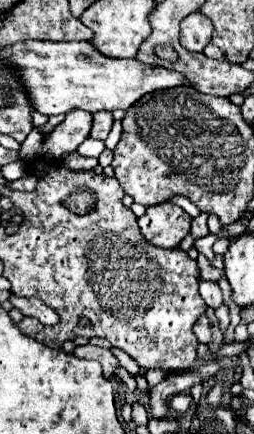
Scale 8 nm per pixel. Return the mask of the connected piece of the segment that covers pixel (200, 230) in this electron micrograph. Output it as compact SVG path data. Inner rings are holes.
M201 212L197 218L193 218L193 224L191 224L191 236L197 240L197 238L203 238L207 236L209 230L207 230L207 214Z

